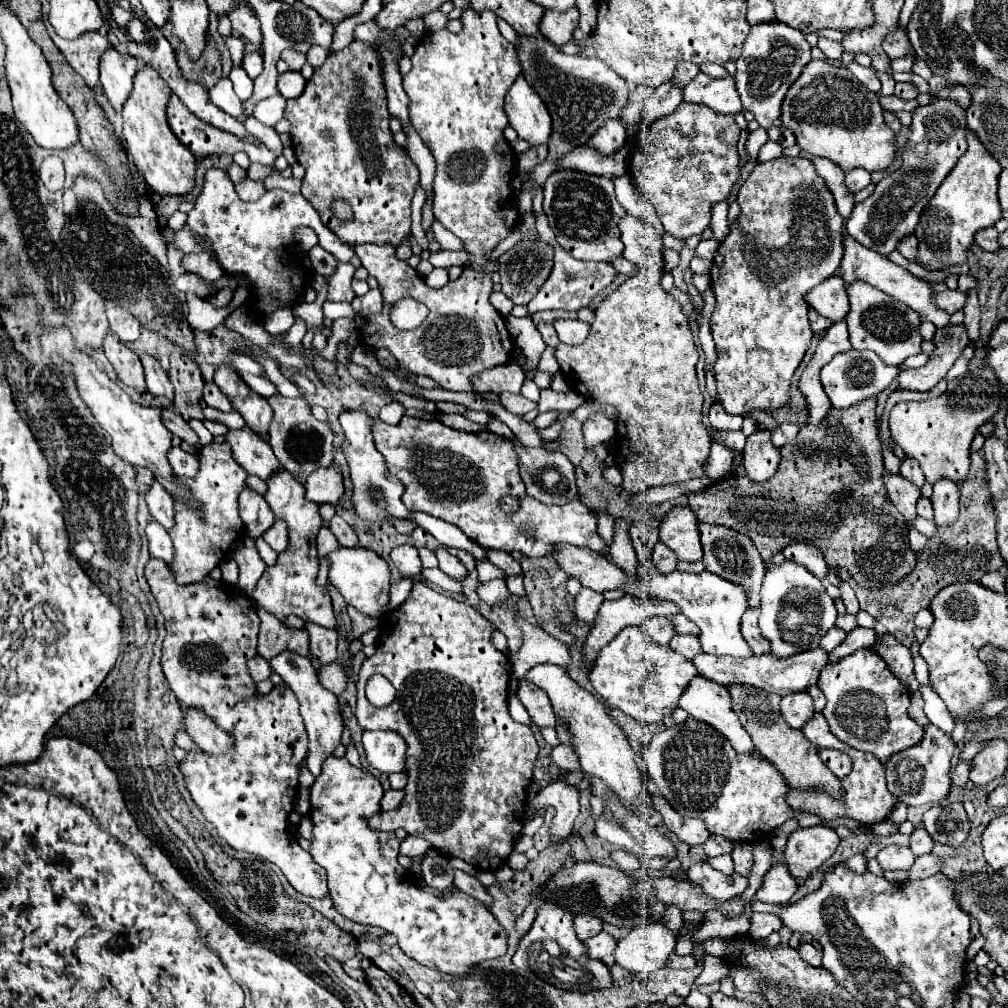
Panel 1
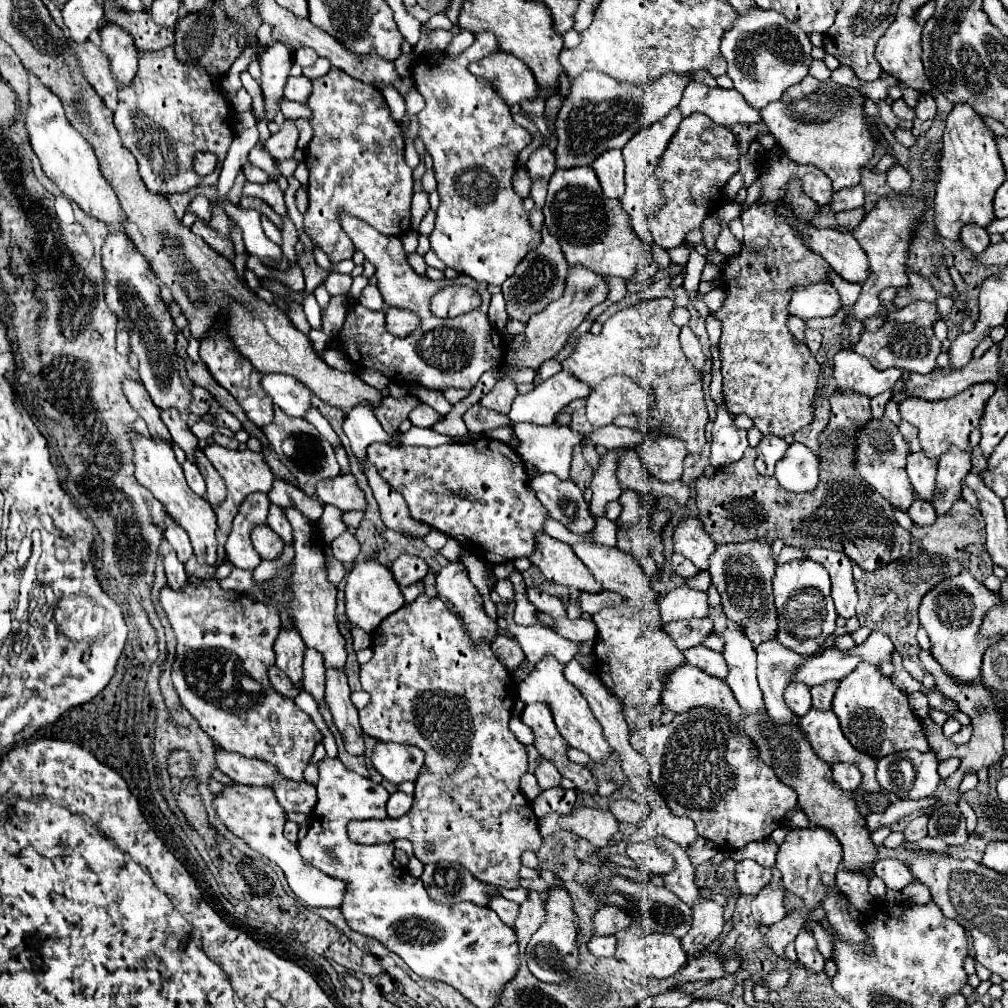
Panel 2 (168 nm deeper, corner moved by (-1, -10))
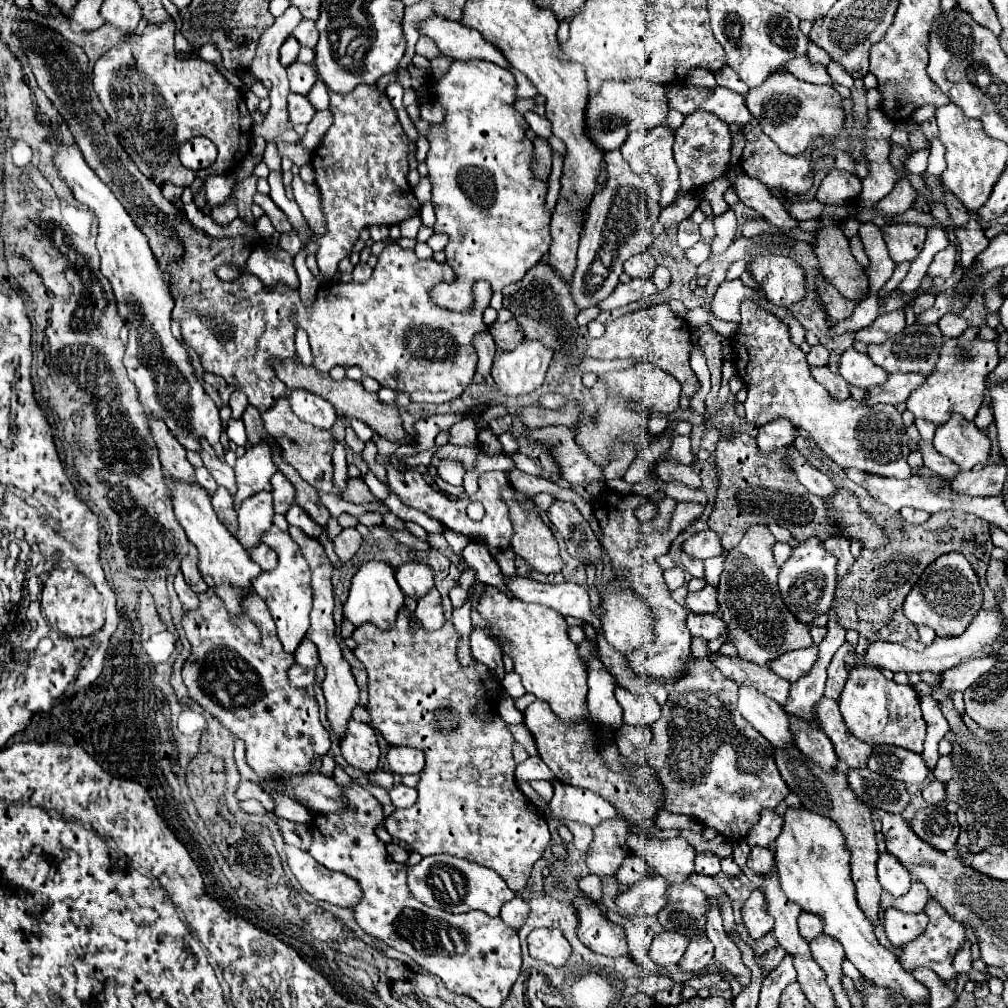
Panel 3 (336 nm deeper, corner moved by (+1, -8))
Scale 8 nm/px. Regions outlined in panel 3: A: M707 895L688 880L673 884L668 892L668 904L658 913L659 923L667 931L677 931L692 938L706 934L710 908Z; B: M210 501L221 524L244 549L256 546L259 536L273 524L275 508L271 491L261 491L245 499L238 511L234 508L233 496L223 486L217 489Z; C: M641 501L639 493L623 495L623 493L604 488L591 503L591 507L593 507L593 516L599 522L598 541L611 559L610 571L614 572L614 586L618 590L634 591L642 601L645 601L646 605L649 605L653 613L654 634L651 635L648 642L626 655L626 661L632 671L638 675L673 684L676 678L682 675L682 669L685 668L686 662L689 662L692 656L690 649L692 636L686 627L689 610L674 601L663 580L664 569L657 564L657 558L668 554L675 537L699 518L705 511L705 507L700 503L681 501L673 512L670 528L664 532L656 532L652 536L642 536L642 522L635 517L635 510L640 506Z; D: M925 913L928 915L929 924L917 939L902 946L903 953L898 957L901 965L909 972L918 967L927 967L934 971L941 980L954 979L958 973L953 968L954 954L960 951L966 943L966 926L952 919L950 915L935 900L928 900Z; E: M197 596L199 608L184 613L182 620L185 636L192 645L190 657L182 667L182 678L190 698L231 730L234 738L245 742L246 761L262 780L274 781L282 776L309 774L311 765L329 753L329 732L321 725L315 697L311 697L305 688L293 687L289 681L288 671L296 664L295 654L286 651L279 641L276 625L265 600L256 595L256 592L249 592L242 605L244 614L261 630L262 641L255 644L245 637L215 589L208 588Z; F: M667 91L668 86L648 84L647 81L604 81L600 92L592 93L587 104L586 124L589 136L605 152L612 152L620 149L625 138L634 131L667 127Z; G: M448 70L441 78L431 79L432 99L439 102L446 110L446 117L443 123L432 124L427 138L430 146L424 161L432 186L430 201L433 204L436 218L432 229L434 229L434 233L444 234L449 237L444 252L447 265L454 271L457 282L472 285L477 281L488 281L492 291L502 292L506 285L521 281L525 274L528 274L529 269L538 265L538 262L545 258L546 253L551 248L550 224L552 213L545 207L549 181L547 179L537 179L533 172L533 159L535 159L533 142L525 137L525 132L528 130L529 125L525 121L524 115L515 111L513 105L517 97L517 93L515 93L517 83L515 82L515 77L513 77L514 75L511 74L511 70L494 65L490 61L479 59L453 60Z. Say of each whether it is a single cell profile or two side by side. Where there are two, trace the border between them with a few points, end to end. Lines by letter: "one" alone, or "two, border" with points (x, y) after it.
A: one
B: two, border (237, 511), (237, 524), (236, 537)
C: one
D: one
E: one
F: one
G: one

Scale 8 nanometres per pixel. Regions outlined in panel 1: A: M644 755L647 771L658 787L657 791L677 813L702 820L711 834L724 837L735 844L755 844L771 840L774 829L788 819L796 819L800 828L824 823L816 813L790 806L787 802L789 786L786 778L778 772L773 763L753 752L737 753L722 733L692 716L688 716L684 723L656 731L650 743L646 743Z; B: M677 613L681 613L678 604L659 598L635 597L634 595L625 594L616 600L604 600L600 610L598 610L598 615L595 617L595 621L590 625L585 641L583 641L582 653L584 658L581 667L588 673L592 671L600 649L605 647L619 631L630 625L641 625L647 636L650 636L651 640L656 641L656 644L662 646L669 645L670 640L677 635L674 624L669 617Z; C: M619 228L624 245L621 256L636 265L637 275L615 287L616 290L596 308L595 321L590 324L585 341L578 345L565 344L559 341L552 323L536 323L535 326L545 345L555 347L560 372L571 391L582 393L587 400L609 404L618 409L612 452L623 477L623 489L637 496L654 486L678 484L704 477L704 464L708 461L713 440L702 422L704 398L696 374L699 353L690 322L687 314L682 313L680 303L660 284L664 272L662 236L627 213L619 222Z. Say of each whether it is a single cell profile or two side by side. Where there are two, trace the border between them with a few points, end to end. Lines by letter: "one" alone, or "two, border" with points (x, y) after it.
A: one
B: two, border (668, 618), (665, 615), (650, 616), (641, 626)
C: one

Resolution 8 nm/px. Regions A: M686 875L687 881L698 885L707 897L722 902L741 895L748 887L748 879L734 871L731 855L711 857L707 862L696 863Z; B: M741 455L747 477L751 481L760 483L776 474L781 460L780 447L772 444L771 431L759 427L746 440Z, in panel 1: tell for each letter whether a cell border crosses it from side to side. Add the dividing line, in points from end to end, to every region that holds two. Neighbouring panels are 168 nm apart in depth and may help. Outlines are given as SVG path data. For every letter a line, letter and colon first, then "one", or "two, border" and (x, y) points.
A: two, border (707, 861), (726, 875), (735, 872)
B: one

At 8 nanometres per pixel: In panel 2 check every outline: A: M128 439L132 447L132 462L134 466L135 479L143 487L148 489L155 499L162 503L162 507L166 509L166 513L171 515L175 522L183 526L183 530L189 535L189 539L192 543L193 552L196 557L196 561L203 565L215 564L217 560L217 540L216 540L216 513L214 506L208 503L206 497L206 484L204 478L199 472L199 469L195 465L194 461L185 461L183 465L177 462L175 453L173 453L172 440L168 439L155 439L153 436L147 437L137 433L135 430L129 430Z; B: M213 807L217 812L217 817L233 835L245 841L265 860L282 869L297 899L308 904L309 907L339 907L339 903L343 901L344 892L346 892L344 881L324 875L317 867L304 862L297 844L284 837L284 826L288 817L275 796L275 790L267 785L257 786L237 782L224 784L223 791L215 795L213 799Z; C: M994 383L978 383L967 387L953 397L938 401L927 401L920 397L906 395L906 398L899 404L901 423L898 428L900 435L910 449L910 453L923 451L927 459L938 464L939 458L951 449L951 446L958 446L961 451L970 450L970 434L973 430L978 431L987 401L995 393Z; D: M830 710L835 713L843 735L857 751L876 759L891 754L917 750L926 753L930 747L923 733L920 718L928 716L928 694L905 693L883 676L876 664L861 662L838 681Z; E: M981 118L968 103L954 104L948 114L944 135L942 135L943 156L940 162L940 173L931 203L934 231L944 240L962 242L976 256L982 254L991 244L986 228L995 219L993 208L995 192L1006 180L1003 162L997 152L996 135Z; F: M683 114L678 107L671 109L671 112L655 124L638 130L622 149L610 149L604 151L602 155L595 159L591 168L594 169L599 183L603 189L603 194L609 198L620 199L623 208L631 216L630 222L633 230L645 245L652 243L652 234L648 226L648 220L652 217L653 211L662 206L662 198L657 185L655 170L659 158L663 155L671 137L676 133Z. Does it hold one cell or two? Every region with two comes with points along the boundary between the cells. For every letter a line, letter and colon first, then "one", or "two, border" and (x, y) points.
A: two, border (182, 465), (187, 485), (197, 494), (205, 497)
B: one
C: two, border (902, 420), (909, 422), (917, 430), (917, 440), (922, 449)
D: two, border (908, 694), (907, 702), (910, 709), (919, 718)
E: two, border (985, 228), (978, 225), (968, 225), (961, 232), (962, 241)
F: two, border (622, 149), (624, 190), (620, 198)

